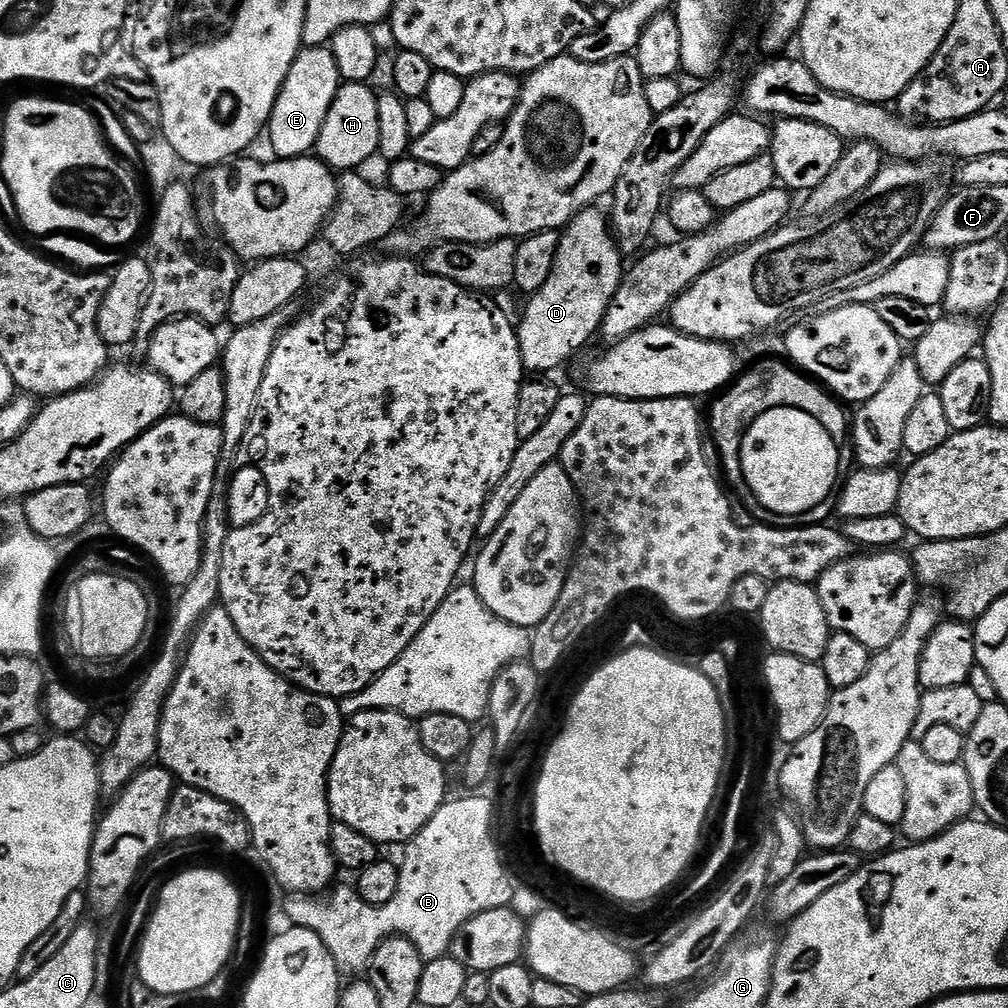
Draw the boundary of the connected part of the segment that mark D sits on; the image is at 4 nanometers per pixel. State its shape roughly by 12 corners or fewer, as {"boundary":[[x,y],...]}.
{"boundary":[[609,217],[560,232],[516,337],[529,373],[595,337],[626,264]]}

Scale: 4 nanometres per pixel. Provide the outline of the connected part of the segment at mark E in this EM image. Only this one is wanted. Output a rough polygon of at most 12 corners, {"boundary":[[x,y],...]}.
{"boundary":[[301,47],[268,119],[275,159],[315,149],[341,83],[331,47]]}

